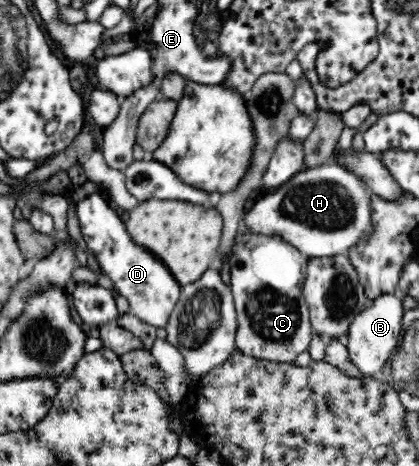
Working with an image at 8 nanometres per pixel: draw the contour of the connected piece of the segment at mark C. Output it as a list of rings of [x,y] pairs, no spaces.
[[[242,230],[235,238],[229,268],[237,330],[236,346],[245,355],[289,362],[309,350],[314,331],[302,295],[309,257],[279,236]]]

